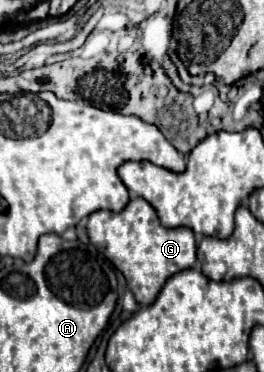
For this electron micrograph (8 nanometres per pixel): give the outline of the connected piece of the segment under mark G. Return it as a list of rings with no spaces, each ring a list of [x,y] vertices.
[[[134,198],[122,212],[96,210],[88,216],[86,226],[90,242],[102,250],[102,254],[126,276],[128,288],[132,290],[138,304],[152,304],[156,292],[164,286],[164,280],[172,272],[196,266],[196,238],[186,226],[166,228],[160,224],[156,210],[144,200]]]

